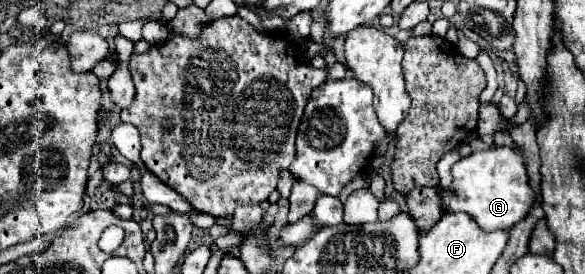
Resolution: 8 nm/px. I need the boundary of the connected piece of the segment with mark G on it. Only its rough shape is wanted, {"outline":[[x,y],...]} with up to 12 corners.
{"outline":[[517,147],[457,161],[445,211],[509,229],[537,193]]}

